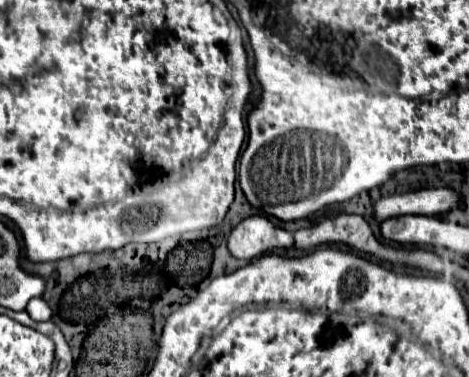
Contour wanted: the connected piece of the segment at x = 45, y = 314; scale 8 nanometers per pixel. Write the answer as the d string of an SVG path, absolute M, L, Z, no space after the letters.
M32 298L26 306L26 312L34 318L34 320L50 320L52 312L48 308L48 304L42 298Z

